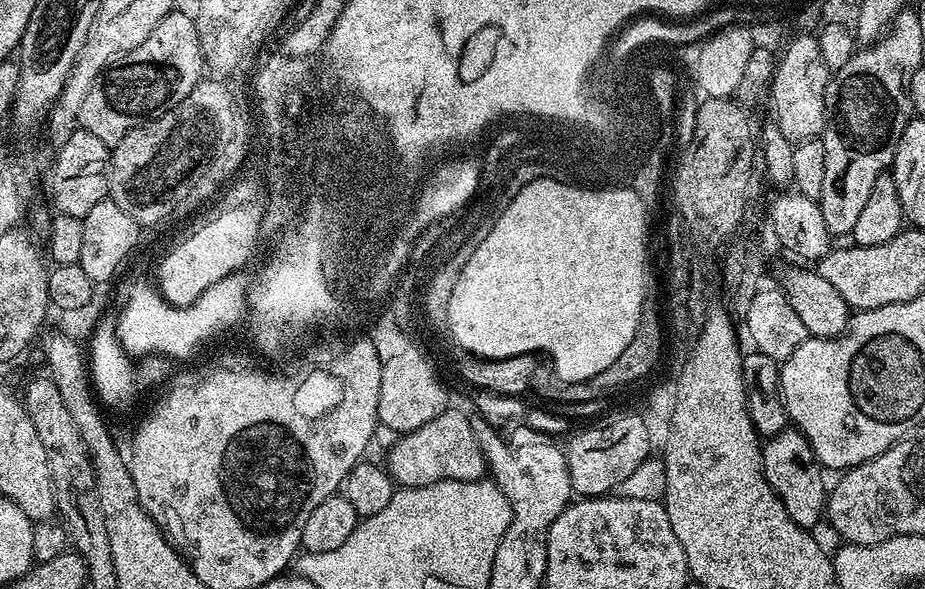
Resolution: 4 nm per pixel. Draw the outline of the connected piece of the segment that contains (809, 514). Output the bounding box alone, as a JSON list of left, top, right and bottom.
[762,426,826,530]

